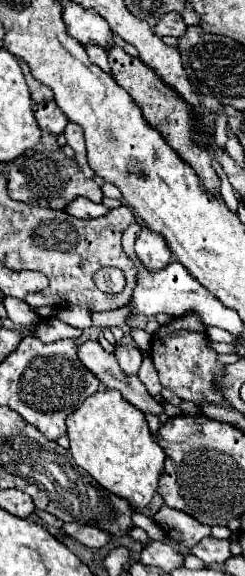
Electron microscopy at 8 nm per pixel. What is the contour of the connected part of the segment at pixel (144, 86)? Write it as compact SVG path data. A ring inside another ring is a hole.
M112 45L106 49L108 51L108 65L110 65L110 75L112 79L124 87L128 91L128 95L132 97L132 101L140 107L142 117L148 121L150 127L154 127L156 131L160 131L160 135L164 137L164 141L178 153L178 157L188 163L194 173L202 179L204 187L208 187L208 191L212 191L212 195L220 197L218 189L220 189L220 179L216 175L216 171L212 169L212 155L206 147L200 147L196 143L192 143L192 113L190 107L168 87L160 81L158 75L154 75L150 71L150 67L144 67L144 63L140 63L140 59L130 57L124 53L124 49L120 45Z

